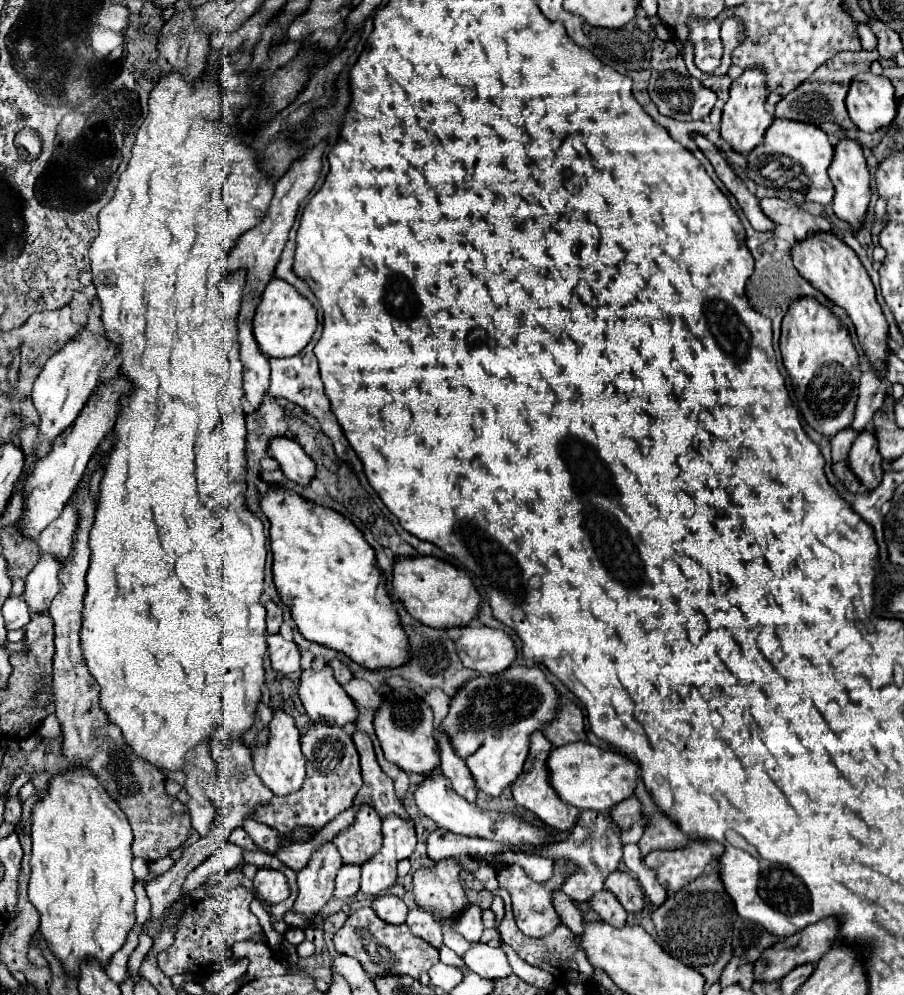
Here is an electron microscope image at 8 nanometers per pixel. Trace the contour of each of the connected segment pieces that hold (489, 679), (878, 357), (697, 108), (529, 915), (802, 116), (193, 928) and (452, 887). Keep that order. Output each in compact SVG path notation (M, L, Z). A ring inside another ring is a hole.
M510 666L504 672L482 674L468 680L468 684L464 684L464 688L460 688L460 692L456 692L456 696L450 700L450 712L442 720L440 728L448 732L456 754L466 760L476 788L488 796L500 796L500 792L508 788L522 772L528 756L528 736L534 730L540 730L544 722L554 718L556 706L556 690L540 668L534 666L530 670L528 666ZM484 708L498 710L484 712ZM496 732L500 732L500 735L497 736Z
M812 232L804 240L796 242L796 248L792 248L792 262L796 264L796 270L814 288L818 288L822 294L826 294L830 300L834 300L840 308L844 308L848 312L848 316L852 318L852 322L856 326L858 340L868 356L870 364L876 368L876 372L884 372L884 368L886 368L884 358L888 356L888 344L886 344L888 322L882 314L880 304L876 302L874 284L872 284L868 272L864 270L862 262L858 260L856 252L846 242L842 242L840 238L836 238L830 232Z
M658 38L652 40L652 60L650 60L650 84L648 84L648 94L654 100L654 104L658 106L660 114L676 118L676 120L702 120L704 116L710 114L710 110L716 104L716 94L702 86L700 80L692 78L686 70L684 70L684 60L680 56L678 46L670 40L670 42L662 42Z
M558 862L554 864L554 876L548 880L548 882L534 882L532 878L526 876L526 872L518 866L518 864L512 864L508 868L502 868L498 872L498 882L500 882L500 888L508 890L512 894L512 910L514 910L514 916L516 916L516 924L518 928L526 934L526 936L532 936L532 938L540 938L540 936L546 936L550 934L558 924L558 916L556 916L556 910L552 908L552 890L556 888L562 888L562 882L564 878L572 872L572 864L564 864L564 862Z
M860 50L860 52L840 52L832 60L828 60L824 66L820 66L804 84L800 84L794 92L786 94L776 104L776 116L788 118L788 120L800 120L810 124L822 124L822 122L836 122L844 130L858 130L852 120L848 118L844 96L848 92L850 80L858 72L866 72L874 60L878 60L880 54L876 50Z
M244 886L234 888L230 892L232 896L210 896L190 904L190 908L184 910L184 916L174 936L174 944L158 954L158 968L168 978L184 972L192 972L194 976L206 978L222 966L234 964L232 944L240 940L250 940L254 934L262 932L258 918L250 912L250 902L254 900L252 892ZM246 892L250 892L250 896Z
M440 860L432 866L420 866L414 872L416 902L436 916L454 918L468 906L468 898L458 878L460 866L452 860Z

